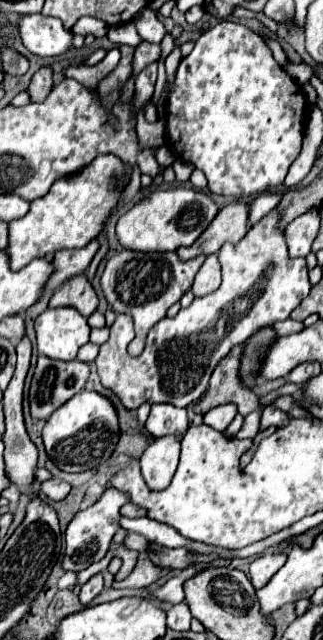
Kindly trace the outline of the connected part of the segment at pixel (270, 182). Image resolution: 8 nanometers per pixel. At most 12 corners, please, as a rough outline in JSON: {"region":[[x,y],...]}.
{"region":[[241,23],[199,37],[167,147],[211,193],[283,183],[307,103]]}

